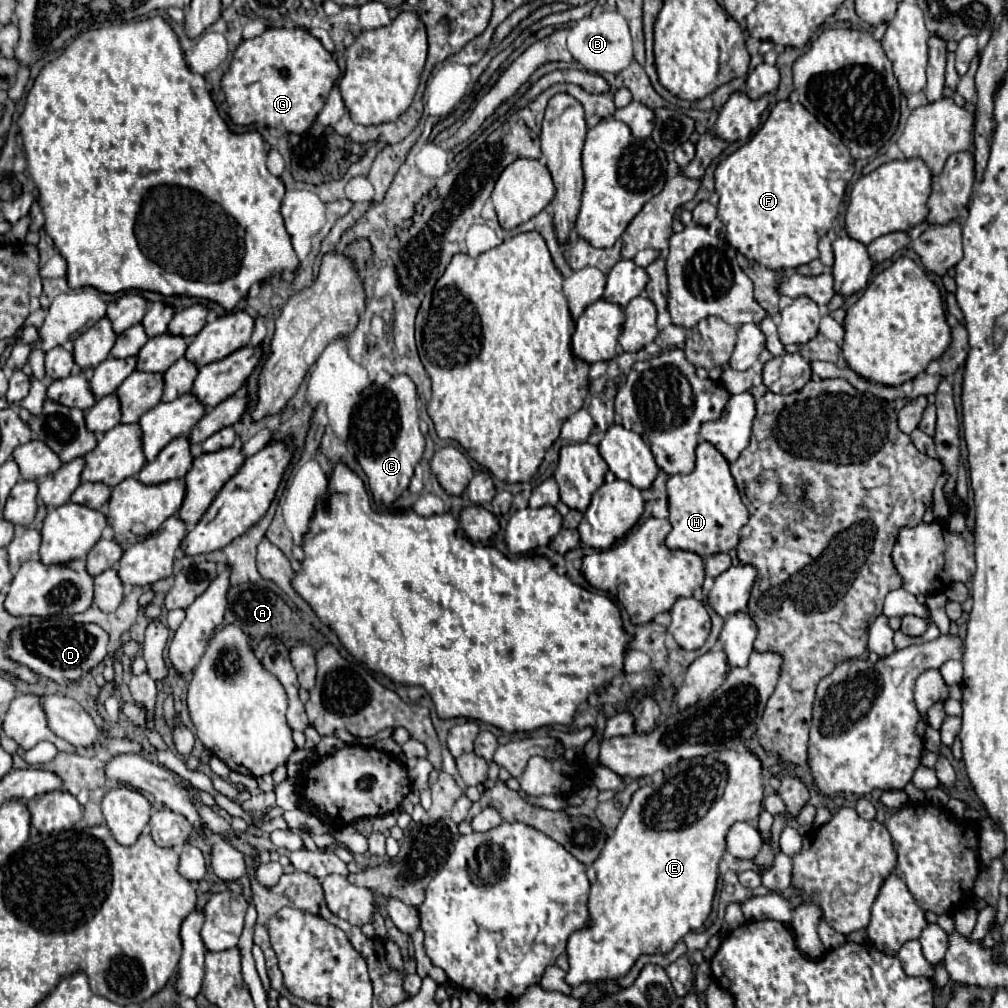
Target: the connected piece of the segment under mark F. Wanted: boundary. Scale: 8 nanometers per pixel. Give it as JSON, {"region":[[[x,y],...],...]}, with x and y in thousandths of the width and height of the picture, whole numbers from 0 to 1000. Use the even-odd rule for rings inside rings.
{"region":[[[772,100],[764,110],[764,116],[754,126],[746,138],[732,150],[716,158],[708,170],[710,191],[714,193],[712,217],[718,223],[718,233],[722,241],[762,267],[794,265],[812,255],[812,237],[825,227],[831,213],[831,203],[835,201],[839,189],[839,176],[843,170],[843,150],[841,146],[825,134],[804,110],[794,102]]]}

